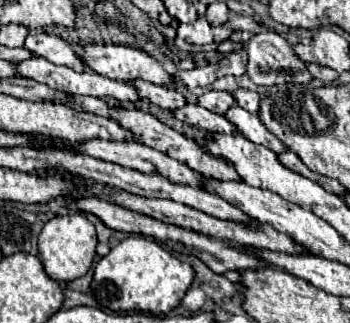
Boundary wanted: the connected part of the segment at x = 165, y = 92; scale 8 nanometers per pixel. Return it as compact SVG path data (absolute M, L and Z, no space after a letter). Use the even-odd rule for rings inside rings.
M134 79L134 81L128 81L128 85L132 85L136 91L138 91L138 97L140 99L148 99L150 103L162 107L162 109L176 109L176 107L182 107L186 101L184 97L174 91L174 89L168 89L168 87L160 87L160 85L154 85L154 83L148 83L148 81L142 81L142 79Z

